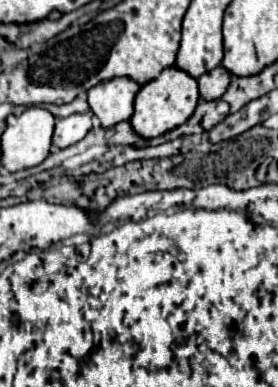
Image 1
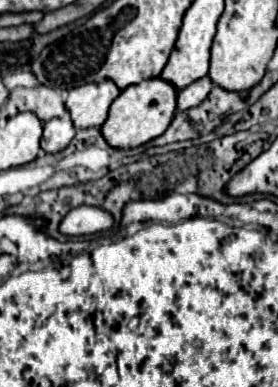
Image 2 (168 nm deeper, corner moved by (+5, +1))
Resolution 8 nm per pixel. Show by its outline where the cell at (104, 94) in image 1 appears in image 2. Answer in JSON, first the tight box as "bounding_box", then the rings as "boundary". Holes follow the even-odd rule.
{"bounding_box":[64,79,120,127],"boundary":[[[110,79],[70,89],[64,105],[72,117],[74,127],[100,127],[102,121],[106,121],[108,107],[114,101],[114,97],[118,97],[118,93],[120,89]]]}

